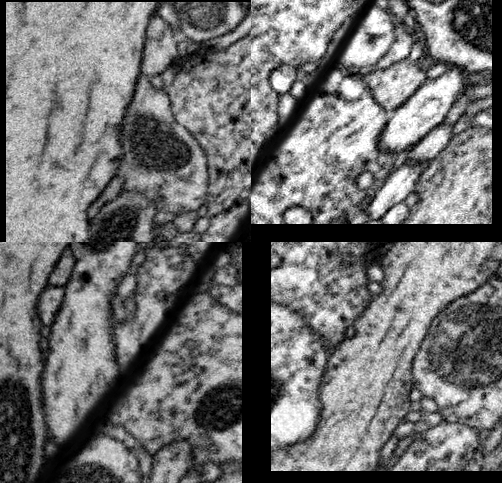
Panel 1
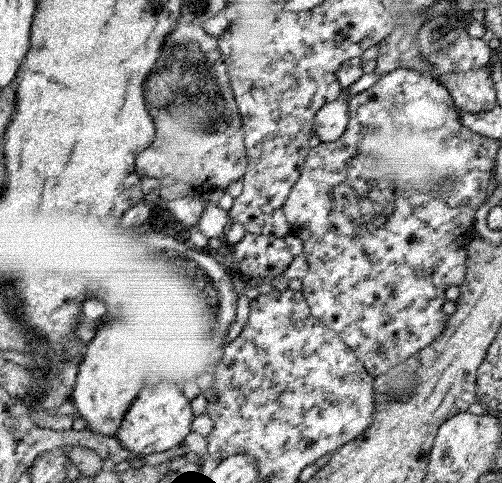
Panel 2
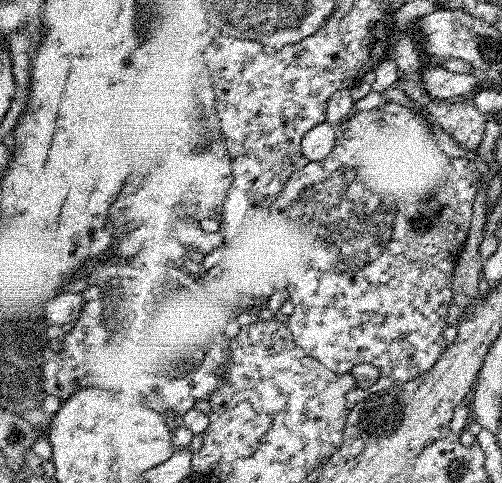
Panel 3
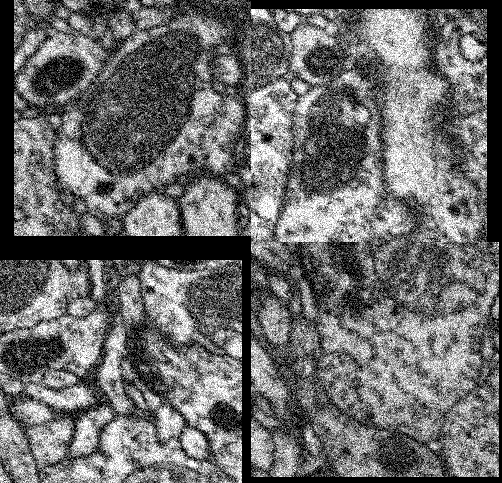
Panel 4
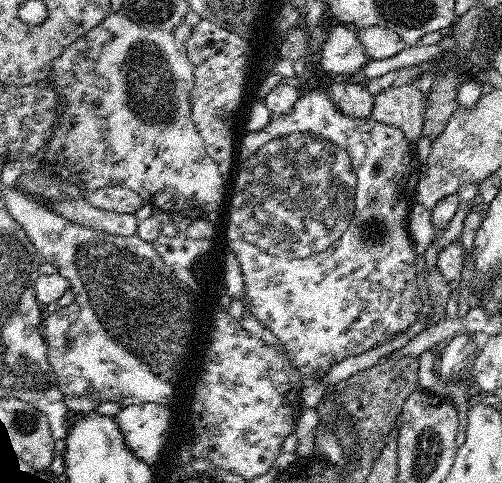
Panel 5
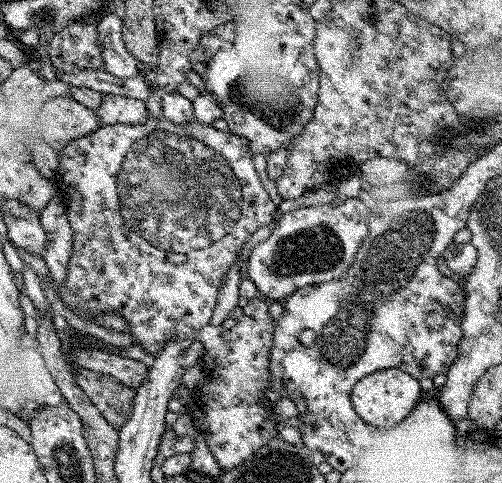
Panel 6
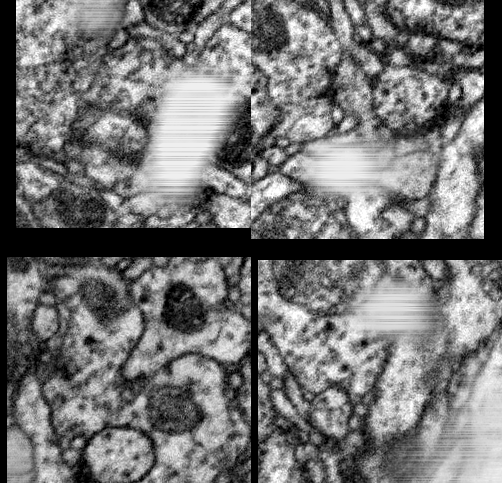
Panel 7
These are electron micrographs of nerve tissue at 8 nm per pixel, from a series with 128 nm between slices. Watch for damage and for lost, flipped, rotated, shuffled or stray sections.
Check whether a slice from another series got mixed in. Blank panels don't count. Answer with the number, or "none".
none

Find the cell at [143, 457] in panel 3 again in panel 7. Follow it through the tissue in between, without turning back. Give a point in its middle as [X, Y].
[117, 457]

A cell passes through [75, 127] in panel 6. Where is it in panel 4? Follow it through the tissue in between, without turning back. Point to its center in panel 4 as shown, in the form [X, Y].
[48, 443]

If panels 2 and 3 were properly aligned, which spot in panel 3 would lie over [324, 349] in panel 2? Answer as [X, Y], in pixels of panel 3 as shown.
[304, 375]

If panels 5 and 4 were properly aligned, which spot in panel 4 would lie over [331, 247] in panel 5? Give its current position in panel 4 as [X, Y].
[400, 310]

